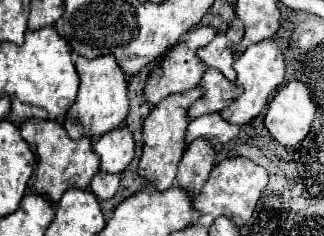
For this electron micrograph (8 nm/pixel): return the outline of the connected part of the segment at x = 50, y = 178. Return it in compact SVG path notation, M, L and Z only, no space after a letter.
M27 119L21 125L23 139L31 145L35 153L35 169L29 179L27 191L37 193L49 199L51 205L55 205L61 195L71 189L87 189L93 175L99 171L99 157L91 149L91 139L79 139L73 141L61 123L57 121L43 121L43 119Z

